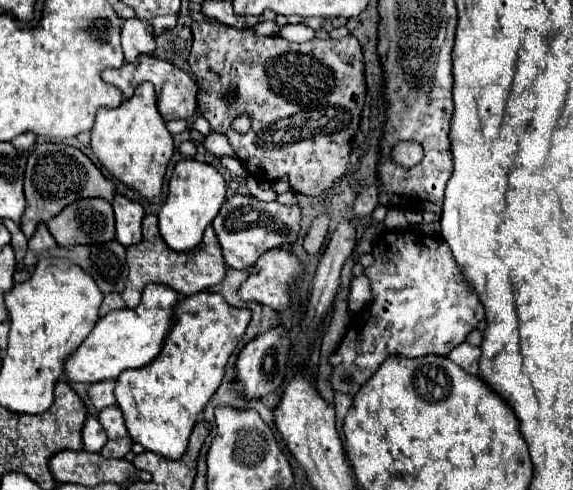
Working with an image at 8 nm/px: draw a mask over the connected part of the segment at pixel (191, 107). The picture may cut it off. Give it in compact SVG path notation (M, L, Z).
M141 56L139 64L123 64L117 70L105 70L103 72L103 80L109 84L115 84L125 98L133 96L133 90L141 84L141 82L151 82L155 86L157 98L159 98L159 112L163 116L165 122L169 120L177 120L177 118L191 118L197 110L197 94L199 94L199 86L195 84L195 80L181 68L173 66L167 60L155 58L155 56Z

